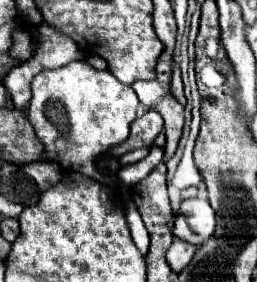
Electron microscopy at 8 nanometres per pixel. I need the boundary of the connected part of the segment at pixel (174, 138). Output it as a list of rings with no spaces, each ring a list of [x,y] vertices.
[[[165,95],[163,101],[155,107],[155,111],[159,111],[165,119],[165,137],[167,137],[167,143],[165,143],[165,161],[175,155],[175,149],[177,149],[177,143],[181,139],[181,131],[183,131],[183,105],[173,97],[173,95]]]

